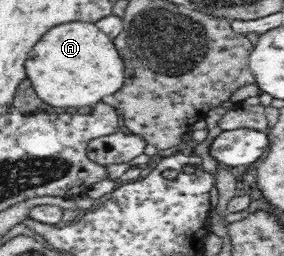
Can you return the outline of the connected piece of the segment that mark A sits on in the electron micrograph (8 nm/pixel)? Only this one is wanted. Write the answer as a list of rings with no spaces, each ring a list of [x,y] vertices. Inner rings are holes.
[[[89,22],[59,24],[45,33],[43,40],[29,51],[24,69],[43,105],[53,108],[88,108],[115,94],[125,82],[124,62],[114,42]]]

